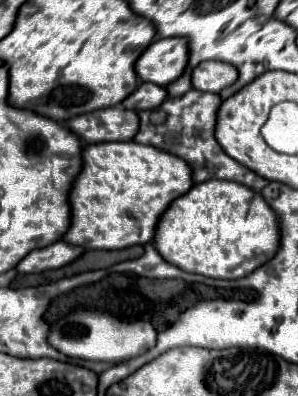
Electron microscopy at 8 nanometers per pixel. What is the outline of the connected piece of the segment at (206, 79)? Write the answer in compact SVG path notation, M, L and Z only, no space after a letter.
M202 61L194 71L192 71L192 87L198 91L210 91L210 93L220 93L224 87L232 85L238 77L238 71L220 61Z

